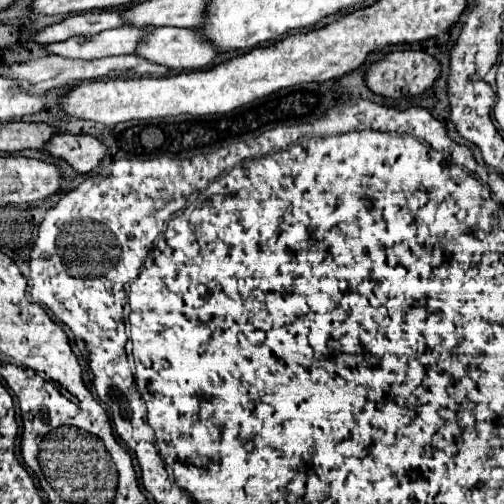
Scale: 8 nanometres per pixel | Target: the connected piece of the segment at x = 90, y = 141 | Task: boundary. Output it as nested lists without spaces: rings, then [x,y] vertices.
[[[56,134],[46,142],[44,152],[56,160],[68,162],[78,174],[86,174],[104,158],[106,146],[92,136]]]

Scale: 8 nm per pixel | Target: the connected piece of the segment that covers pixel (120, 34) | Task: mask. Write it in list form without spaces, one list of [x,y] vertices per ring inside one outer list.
[[[110,28],[106,32],[94,34],[94,36],[74,36],[66,42],[58,44],[46,44],[46,52],[64,56],[64,58],[80,58],[80,60],[94,60],[94,58],[106,58],[106,56],[118,56],[118,54],[132,54],[138,46],[138,40],[150,32],[152,28]]]

